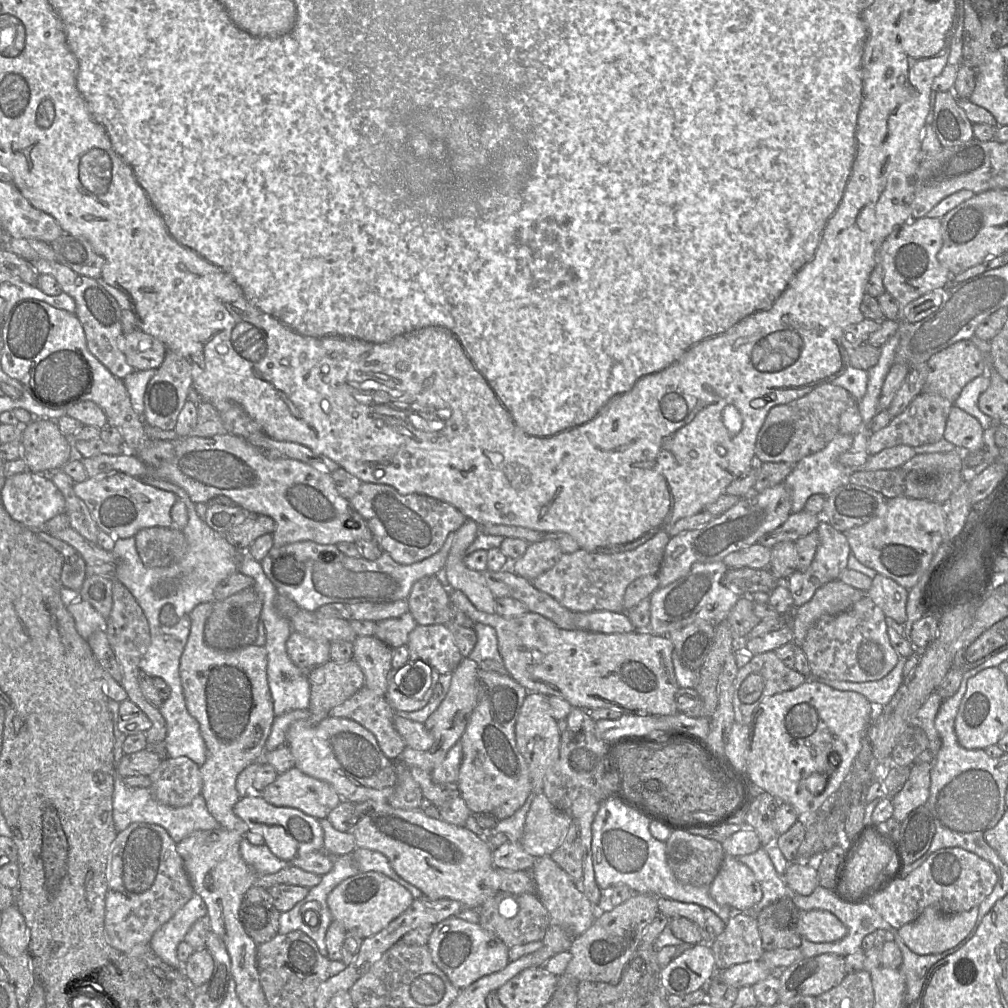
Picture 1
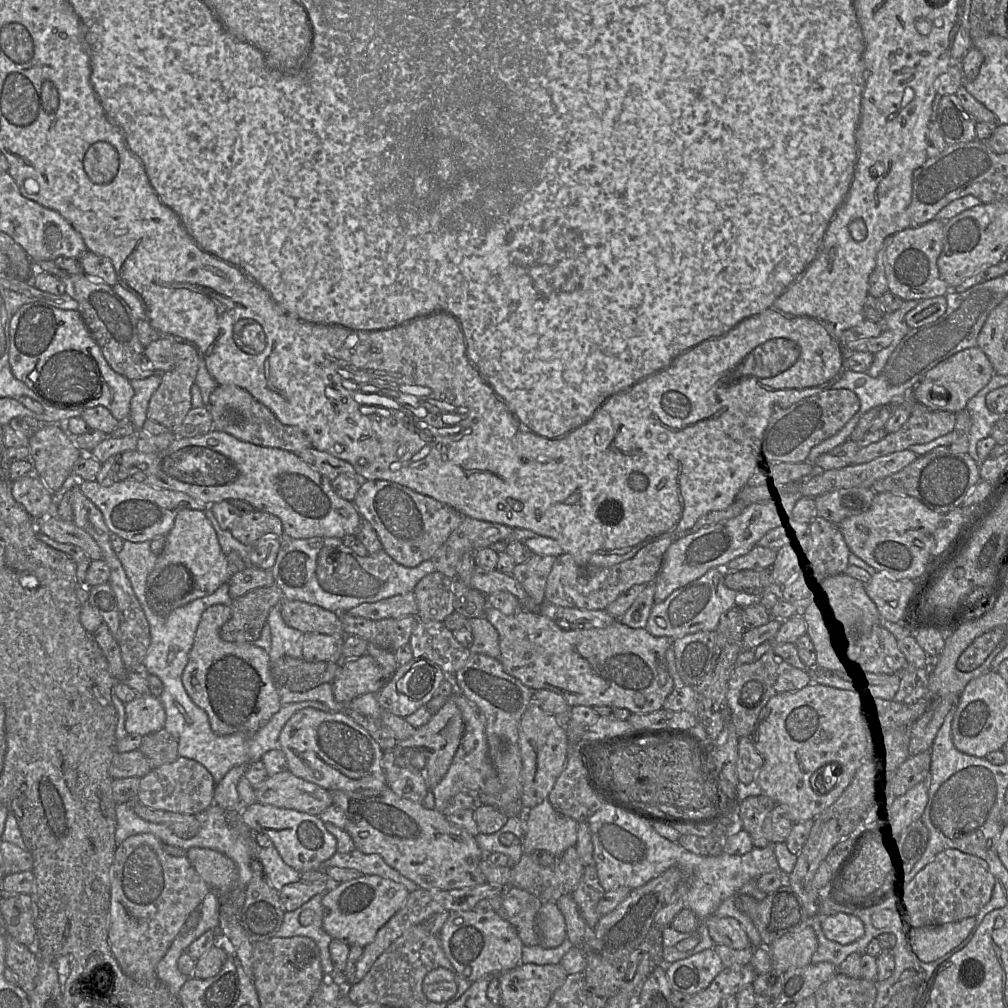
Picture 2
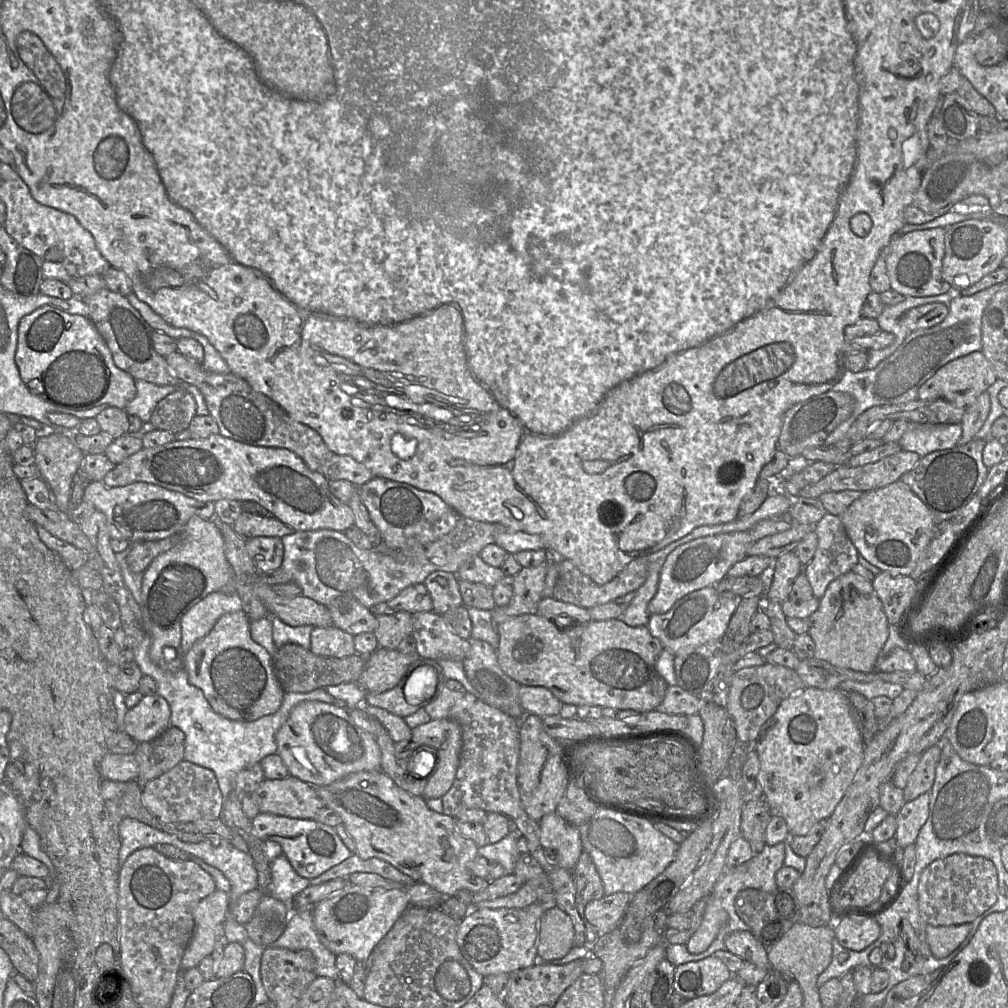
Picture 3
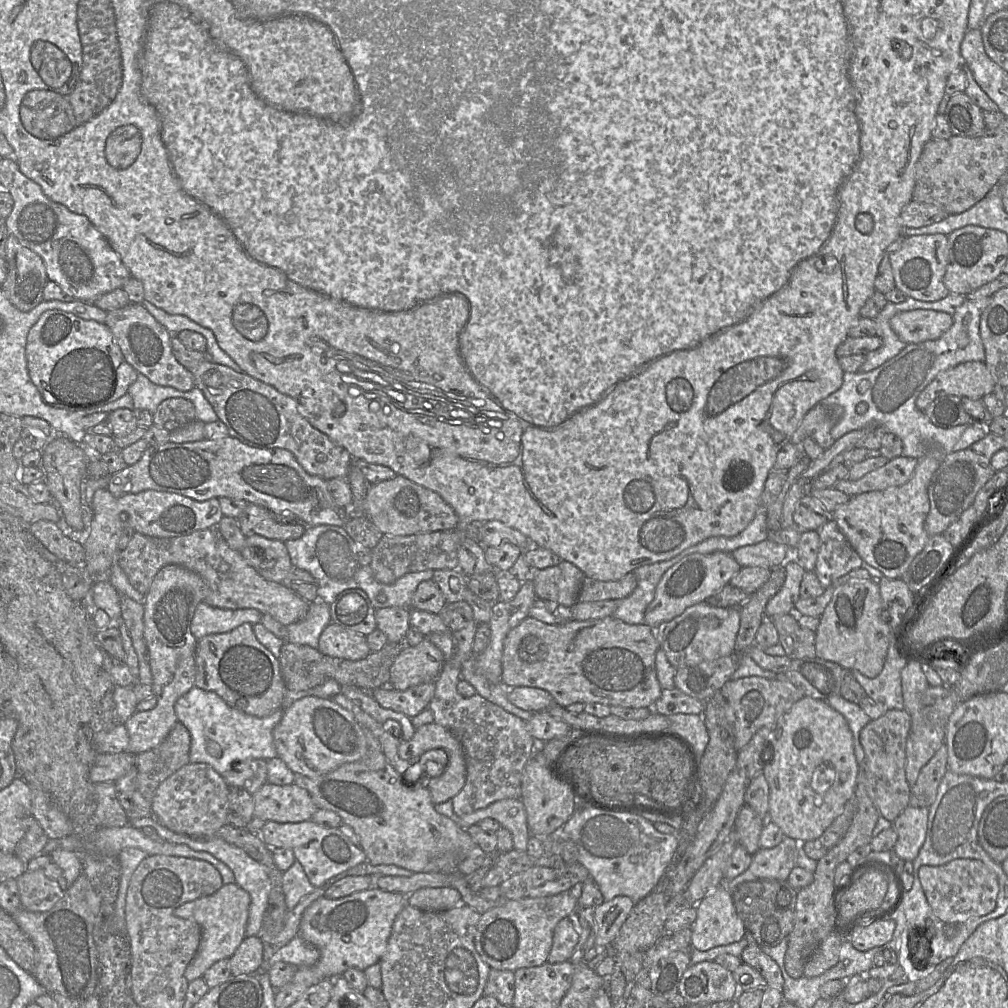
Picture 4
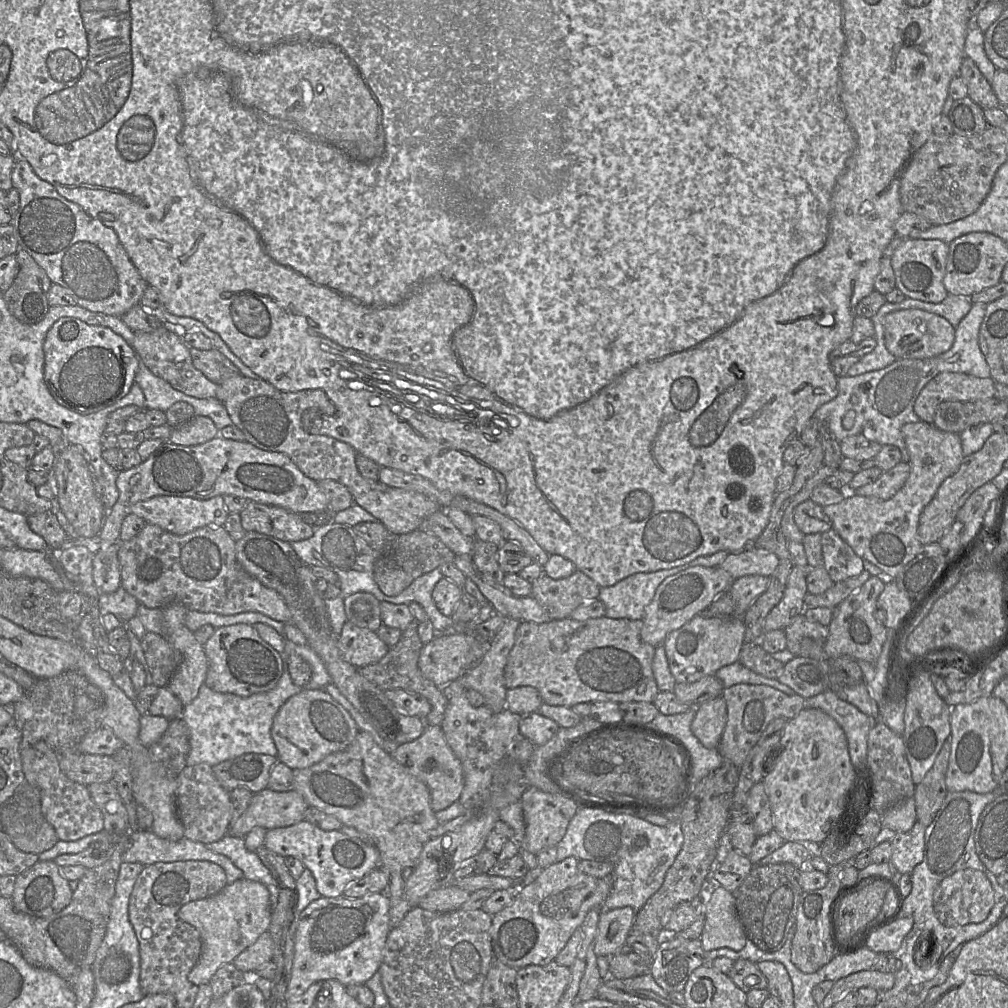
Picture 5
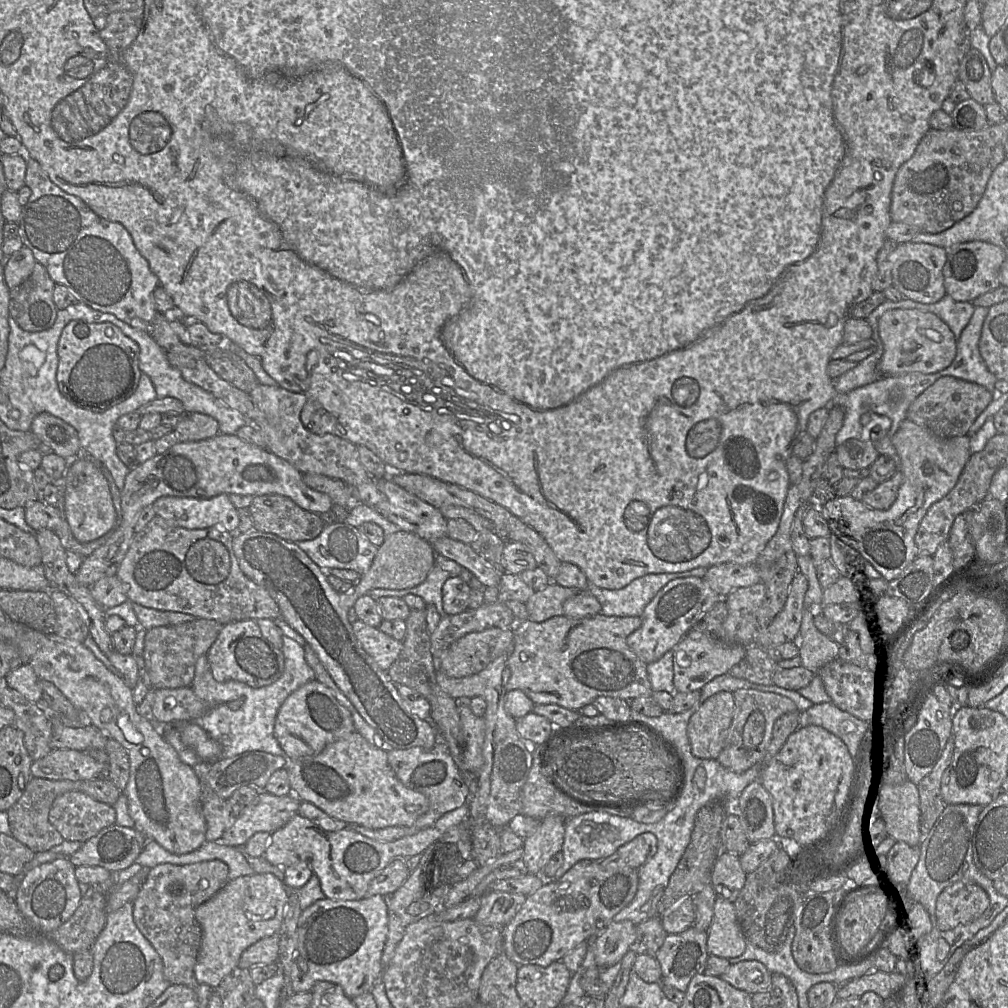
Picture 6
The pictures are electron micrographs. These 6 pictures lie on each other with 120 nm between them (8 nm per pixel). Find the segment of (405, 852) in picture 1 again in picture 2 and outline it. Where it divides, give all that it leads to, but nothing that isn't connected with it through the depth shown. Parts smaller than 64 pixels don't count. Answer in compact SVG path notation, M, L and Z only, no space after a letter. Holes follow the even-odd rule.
M388 785L382 789L334 790L330 794L333 805L345 814L343 829L352 838L355 848L364 854L380 855L390 867L416 883L419 888L449 891L487 883L479 866L486 855L479 848L475 837L449 823L441 812L397 796Z

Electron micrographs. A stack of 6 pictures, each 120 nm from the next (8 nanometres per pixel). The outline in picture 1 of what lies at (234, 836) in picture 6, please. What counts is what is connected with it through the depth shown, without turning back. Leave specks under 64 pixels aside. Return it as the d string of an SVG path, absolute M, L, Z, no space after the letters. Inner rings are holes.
M296 767L279 774L275 781L258 794L274 806L296 808L318 820L326 818L342 800L328 783L308 776Z

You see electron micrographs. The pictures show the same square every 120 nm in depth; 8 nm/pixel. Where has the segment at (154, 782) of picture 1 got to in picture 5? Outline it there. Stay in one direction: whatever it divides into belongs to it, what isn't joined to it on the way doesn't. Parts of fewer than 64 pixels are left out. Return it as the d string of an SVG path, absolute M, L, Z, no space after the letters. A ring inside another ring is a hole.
M206 763L186 766L177 775L176 806L184 827L184 838L208 844L222 839L230 830L229 792L217 781L212 766Z

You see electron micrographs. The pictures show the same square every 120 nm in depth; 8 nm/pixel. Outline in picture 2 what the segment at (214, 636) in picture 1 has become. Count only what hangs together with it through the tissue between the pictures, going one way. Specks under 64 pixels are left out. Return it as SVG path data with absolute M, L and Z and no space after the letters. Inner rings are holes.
M275 584L233 599L231 617L220 630L221 639L236 644L253 643L260 637L271 608L283 600L283 593Z

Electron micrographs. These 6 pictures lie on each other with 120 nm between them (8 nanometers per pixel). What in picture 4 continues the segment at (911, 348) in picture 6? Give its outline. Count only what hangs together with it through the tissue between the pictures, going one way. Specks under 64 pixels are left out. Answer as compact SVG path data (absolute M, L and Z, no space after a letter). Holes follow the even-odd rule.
M924 309L900 312L890 319L892 330L905 344L938 339L952 324L950 314Z

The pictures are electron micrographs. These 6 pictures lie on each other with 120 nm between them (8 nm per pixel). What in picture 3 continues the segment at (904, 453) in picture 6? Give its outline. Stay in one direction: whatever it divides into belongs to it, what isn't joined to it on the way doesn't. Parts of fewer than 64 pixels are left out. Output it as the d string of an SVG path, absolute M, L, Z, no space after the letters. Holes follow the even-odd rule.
M901 480L863 492L839 518L859 554L894 577L912 573L934 534L935 523L931 512Z

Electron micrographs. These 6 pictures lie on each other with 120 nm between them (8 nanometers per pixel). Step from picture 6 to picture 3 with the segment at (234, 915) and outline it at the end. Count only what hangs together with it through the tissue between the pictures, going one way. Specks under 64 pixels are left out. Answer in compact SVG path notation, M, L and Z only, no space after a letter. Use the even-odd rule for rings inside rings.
M216 890L202 899L192 911L195 922L194 932L181 961L181 969L186 971L197 967L216 946L224 945L224 924L229 915L229 895Z

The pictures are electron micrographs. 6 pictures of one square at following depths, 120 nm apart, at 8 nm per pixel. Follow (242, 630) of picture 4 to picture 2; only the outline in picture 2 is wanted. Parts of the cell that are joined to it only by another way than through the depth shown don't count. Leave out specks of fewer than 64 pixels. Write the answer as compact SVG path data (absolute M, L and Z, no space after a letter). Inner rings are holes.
M224 604L212 605L203 612L182 682L192 701L207 713L215 734L253 734L281 708L279 687L263 648L254 643L236 644L221 639L221 627L231 613L230 605Z

